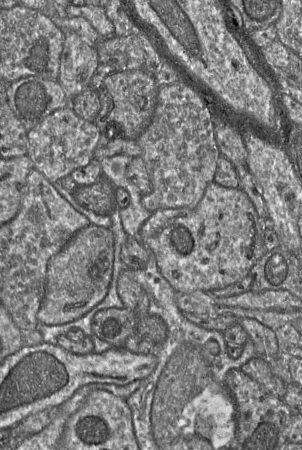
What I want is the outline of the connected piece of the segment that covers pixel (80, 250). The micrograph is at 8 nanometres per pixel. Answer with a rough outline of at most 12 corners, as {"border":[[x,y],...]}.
{"border":[[90,224],[47,264],[39,324],[107,295],[114,236]]}

